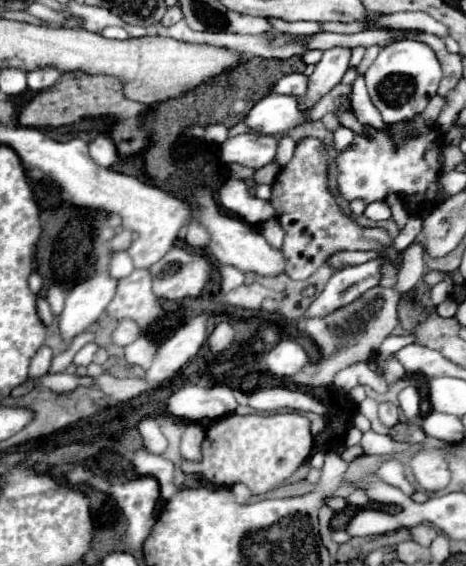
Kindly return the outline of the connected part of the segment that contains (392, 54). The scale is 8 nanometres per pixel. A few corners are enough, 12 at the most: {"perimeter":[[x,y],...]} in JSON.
{"perimeter":[[426,43],[384,47],[366,87],[388,125],[436,95],[442,67]]}

